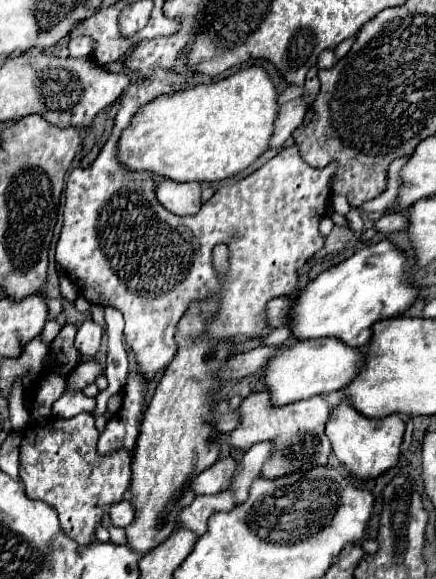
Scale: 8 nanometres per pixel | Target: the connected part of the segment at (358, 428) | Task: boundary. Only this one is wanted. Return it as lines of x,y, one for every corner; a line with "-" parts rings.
341,402
333,408
329,420
327,420
327,436
333,444
333,452
339,458
341,466
347,468
349,476
357,480
371,480
393,468
401,454
401,442
403,442
405,422
399,414
391,414
385,418
365,418
349,402

